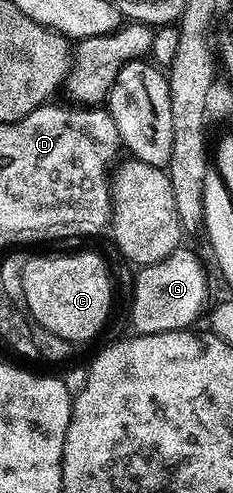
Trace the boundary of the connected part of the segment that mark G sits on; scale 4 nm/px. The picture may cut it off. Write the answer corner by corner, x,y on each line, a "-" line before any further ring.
173,251
155,263
145,264
134,279
134,300
130,303
130,323
139,335
187,330
207,306
206,273
190,251

